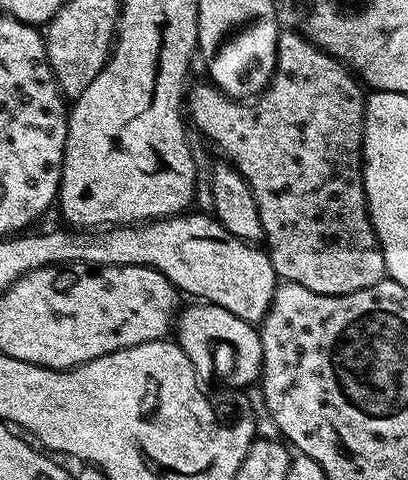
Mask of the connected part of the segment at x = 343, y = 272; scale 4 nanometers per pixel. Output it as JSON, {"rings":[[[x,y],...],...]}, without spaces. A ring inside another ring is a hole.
{"rings":[[[279,31],[278,65],[265,92],[253,102],[239,102],[205,82],[189,89],[188,116],[250,184],[262,223],[264,248],[279,281],[299,284],[322,296],[343,296],[378,284],[387,275],[362,182],[364,92],[335,57],[299,36]]]}

